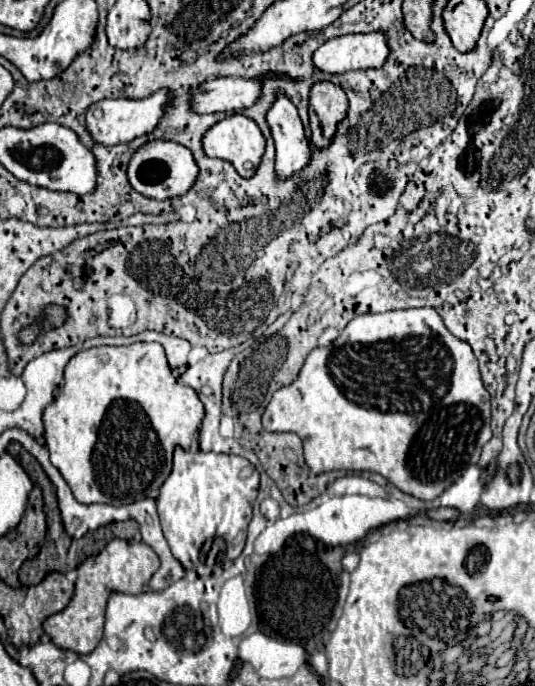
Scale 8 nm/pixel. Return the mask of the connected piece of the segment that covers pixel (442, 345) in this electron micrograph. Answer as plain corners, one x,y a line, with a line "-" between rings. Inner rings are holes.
408,308
408,310
392,310
392,312
382,312
382,314
360,314
354,320
348,322
344,332
332,342
332,346
326,348
316,348
308,354
302,372
298,378
272,396
270,404
266,406
262,414
262,426
264,430
270,432
294,432
302,438
304,442
304,460
306,466
310,468
310,474
324,474
330,470
370,470
382,474
386,480
390,480
398,490
412,494
420,500
434,500
438,498
450,484
454,484
462,472
478,464
482,446
492,438
490,430
490,394
486,392
480,372
478,372
478,362
476,356
470,348
468,342
456,338
442,322
440,314
434,308

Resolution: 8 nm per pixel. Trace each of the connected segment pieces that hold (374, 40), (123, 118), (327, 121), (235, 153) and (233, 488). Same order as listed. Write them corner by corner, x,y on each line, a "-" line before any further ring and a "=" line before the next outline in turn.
382,30
372,34
346,34
324,42
312,56
312,64
328,74
360,68
380,68
388,58
388,42
=
158,90
148,98
142,100
130,100
130,98
116,98
116,100
100,100
92,104
86,112
86,126
92,132
94,140
104,144
104,146
114,146
120,142
132,142
138,136
150,134
160,118
164,116
164,108
168,108
172,102
172,92
170,90
=
316,82
310,90
310,126
312,144
316,148
328,146
332,134
348,112
348,98
344,90
332,82
=
232,114
230,118
224,118
220,120
218,124
214,124
202,138
202,146
204,146
204,152
208,156
214,156
214,158
222,158
222,160
228,160
230,164
234,164
236,172
242,176
242,178
252,178
252,174
256,174
260,162
262,162
262,156
264,156
264,146
266,146
266,138
262,136
258,124
242,114
=
176,446
173,452
173,466
170,476
160,488
160,496
156,500
160,524
164,536
170,544
172,554
186,566
200,566
200,550
206,540
212,540
218,530
224,514
240,514
246,516
248,522
248,506
256,502
260,476
256,468
242,456
230,454
214,454
214,452
188,452

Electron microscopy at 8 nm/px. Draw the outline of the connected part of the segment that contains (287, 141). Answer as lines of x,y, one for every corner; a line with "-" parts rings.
280,96
268,110
268,124
276,142
276,174
278,178
290,178
304,166
310,158
310,142
306,138
304,126
296,112
296,106

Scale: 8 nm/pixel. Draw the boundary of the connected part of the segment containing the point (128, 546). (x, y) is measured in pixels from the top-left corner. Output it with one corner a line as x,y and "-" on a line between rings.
114,538
112,542
108,542
108,546
98,556
92,556
78,566
76,592
74,592
70,604
62,612
52,614
50,618
44,620
44,632
62,650
72,650
80,656
90,654
102,638
108,596
112,592
124,592
124,594
144,592
144,586
150,582
150,578
158,570
158,566
160,566
160,560
148,544

